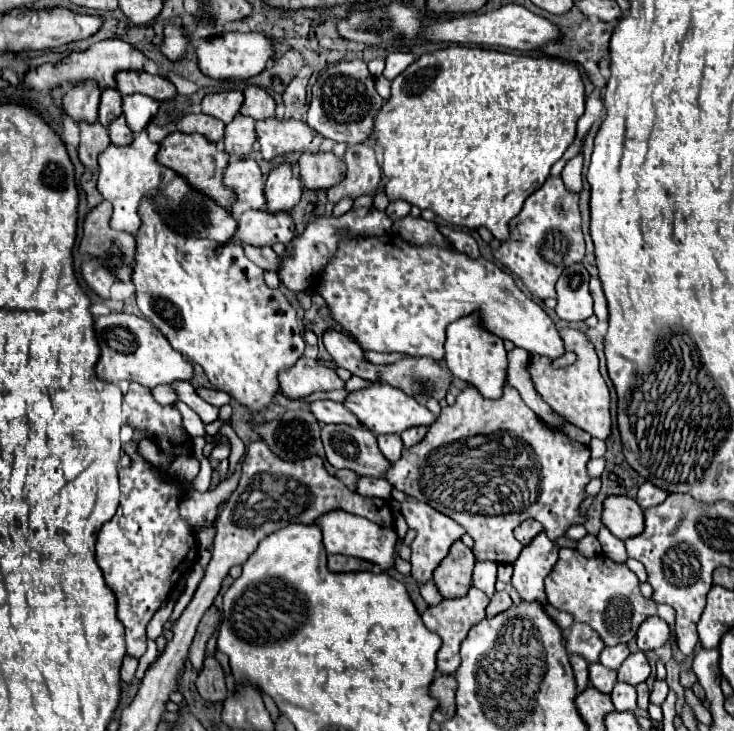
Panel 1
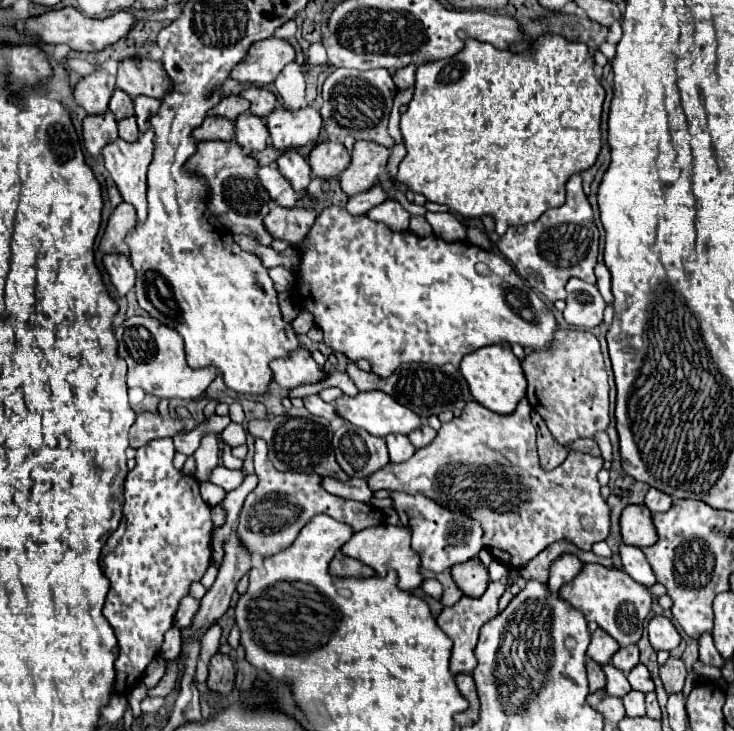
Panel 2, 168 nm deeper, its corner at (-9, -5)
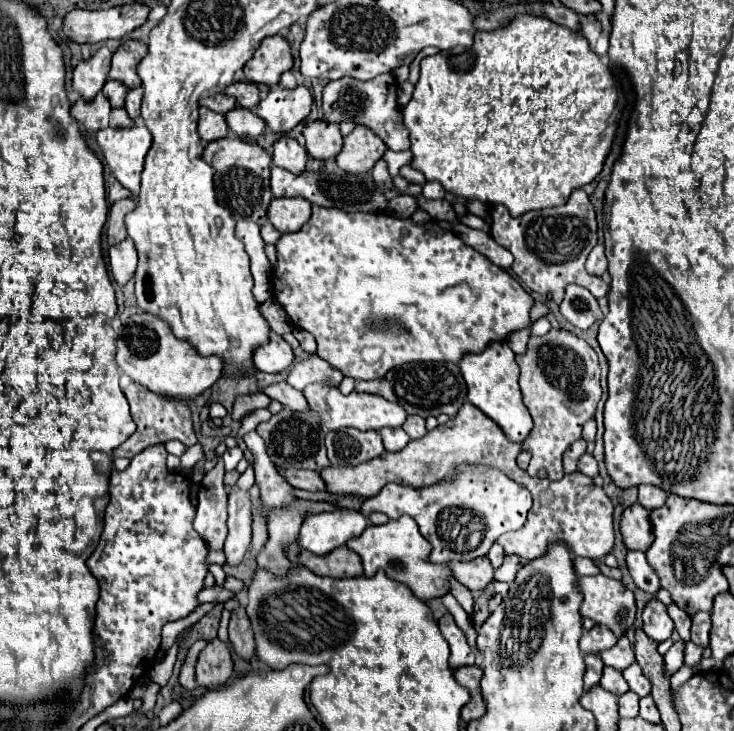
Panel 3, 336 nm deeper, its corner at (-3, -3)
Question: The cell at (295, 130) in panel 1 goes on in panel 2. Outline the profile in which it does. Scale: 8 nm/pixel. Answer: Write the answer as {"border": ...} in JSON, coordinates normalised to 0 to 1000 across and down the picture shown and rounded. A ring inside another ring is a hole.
{"border":[[[413,146],[407,152],[375,149],[364,160],[364,176],[369,182],[372,201],[380,207],[407,204],[435,190],[437,157],[429,146]]]}

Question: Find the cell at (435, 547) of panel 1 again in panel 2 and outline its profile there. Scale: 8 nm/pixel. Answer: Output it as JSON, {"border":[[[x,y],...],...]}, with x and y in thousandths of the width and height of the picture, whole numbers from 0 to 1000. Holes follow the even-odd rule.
{"border":[[[535,674],[533,677],[538,696],[544,702],[544,713],[549,721],[554,721],[563,732],[560,748],[574,762],[574,776],[590,784],[604,784],[606,778],[614,778],[623,770],[634,770],[636,765],[647,762],[655,751],[655,732],[658,724],[647,710],[639,710],[634,705],[623,705],[617,699],[609,699],[606,694],[590,688],[579,677],[554,677],[554,674]]]}

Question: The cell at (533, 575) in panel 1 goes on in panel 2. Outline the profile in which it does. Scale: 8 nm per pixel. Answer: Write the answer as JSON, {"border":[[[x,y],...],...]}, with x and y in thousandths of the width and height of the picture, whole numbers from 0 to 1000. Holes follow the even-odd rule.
{"border":[[[778,756],[762,759],[748,776],[748,795],[745,795],[748,811],[759,811],[764,800],[778,795],[789,784],[789,778],[792,778],[792,767],[783,759]]]}

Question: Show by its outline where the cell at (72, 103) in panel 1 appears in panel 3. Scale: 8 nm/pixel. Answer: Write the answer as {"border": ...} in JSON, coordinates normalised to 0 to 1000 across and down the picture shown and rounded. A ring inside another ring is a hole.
{"border":[[[138,64],[119,83],[108,83],[99,94],[99,122],[108,124],[113,135],[127,135],[127,130],[132,130],[146,111],[149,89],[151,70],[146,64]]]}

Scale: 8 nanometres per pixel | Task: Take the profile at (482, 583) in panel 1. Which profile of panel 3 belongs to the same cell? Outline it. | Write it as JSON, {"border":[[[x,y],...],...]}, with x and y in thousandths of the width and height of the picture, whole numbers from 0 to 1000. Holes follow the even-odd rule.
{"border":[[[674,743],[674,746],[666,751],[663,762],[666,762],[669,773],[677,778],[677,776],[683,776],[683,770],[685,770],[685,765],[688,765],[688,754],[685,754],[685,748],[683,748],[680,743]]]}

